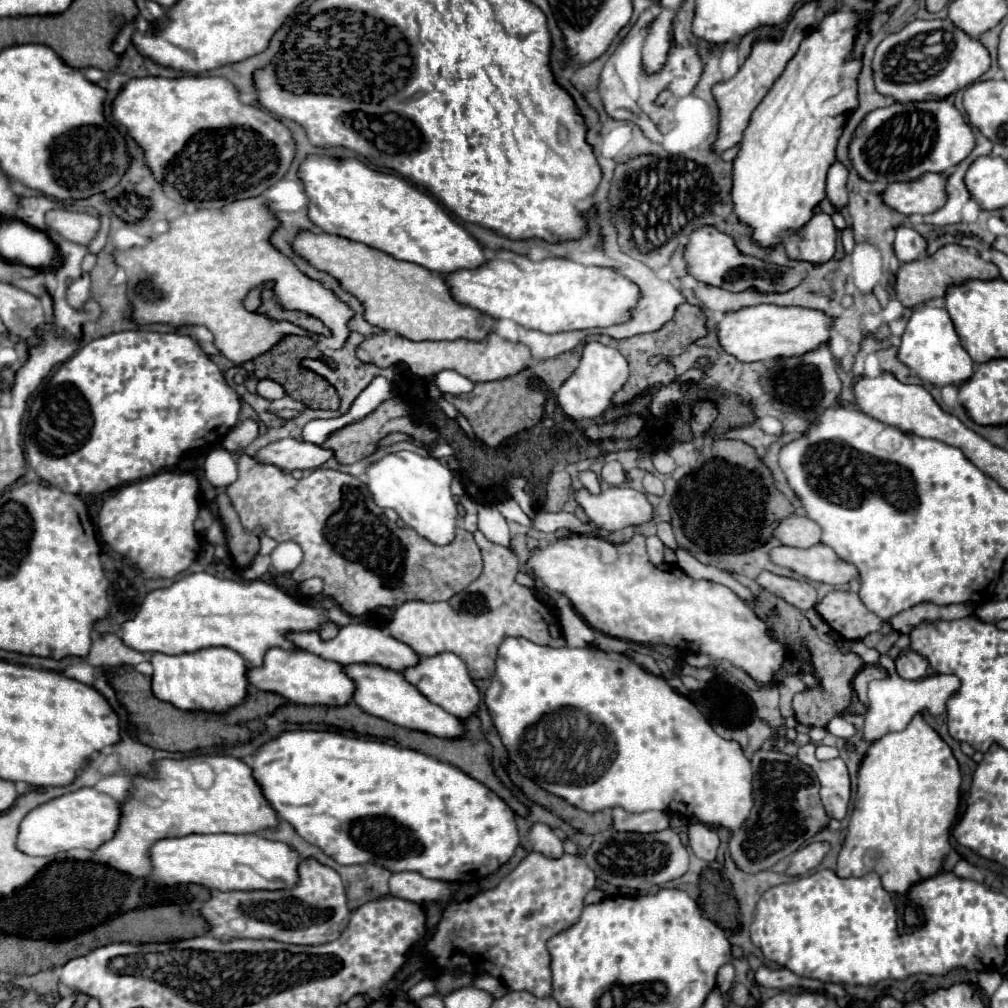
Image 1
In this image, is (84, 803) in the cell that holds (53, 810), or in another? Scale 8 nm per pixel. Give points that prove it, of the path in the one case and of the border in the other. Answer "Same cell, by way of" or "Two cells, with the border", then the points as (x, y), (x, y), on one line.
Same cell, by way of (56, 802), (80, 797)

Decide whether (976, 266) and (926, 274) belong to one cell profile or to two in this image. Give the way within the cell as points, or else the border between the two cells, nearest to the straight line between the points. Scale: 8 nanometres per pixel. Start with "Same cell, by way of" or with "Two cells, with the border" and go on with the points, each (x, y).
Same cell, by way of (949, 269)

